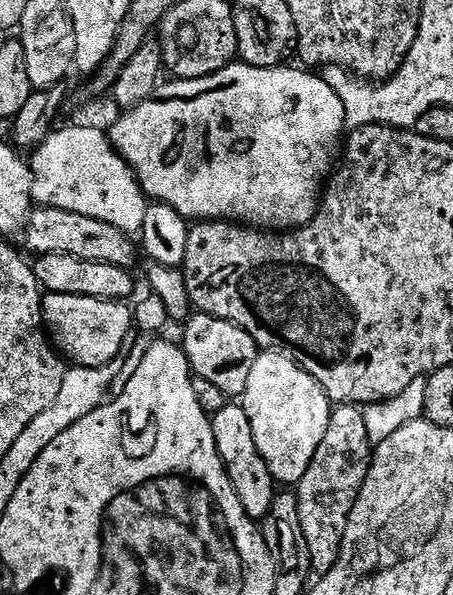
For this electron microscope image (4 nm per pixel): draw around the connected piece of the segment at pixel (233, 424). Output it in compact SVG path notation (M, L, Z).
M243 405L224 406L217 414L211 415L212 431L216 437L216 447L220 453L228 472L228 479L232 481L232 488L240 498L244 506L244 513L253 520L263 520L268 517L268 510L272 507L274 497L274 479L268 472L268 466L262 460L262 456L256 447L256 441L252 435L252 426L248 423L248 417Z

